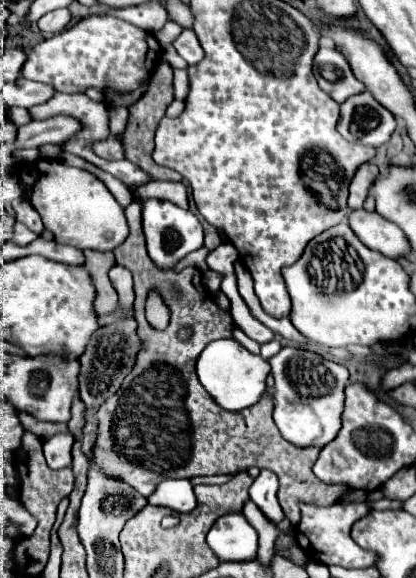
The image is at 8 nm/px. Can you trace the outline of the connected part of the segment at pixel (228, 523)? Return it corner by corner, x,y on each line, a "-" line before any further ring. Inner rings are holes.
227,513
211,527
207,545
219,561
253,561
257,555
257,531
241,513

